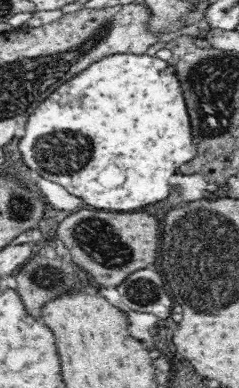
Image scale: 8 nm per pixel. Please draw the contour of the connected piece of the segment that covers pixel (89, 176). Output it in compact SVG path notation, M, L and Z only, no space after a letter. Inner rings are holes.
M118 53L118 55L110 55L94 62L88 69L84 69L78 75L74 75L70 80L59 85L44 101L41 101L34 113L28 116L25 132L24 137L19 140L19 151L24 163L35 176L61 185L68 193L84 199L92 209L106 209L109 212L134 212L138 207L166 199L170 193L168 179L176 173L176 169L182 163L196 157L196 149L192 143L192 131L190 131L190 119L188 119L180 83L176 79L175 68L168 61L162 61L162 59L146 54Z

